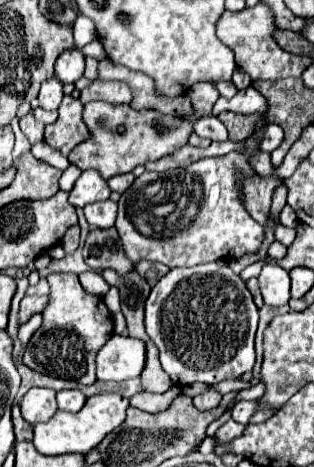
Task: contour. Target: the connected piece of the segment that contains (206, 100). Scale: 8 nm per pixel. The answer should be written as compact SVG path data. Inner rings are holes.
M196 83L196 85L192 85L192 89L188 89L188 95L192 99L192 109L194 109L194 113L188 121L172 121L172 115L156 113L154 109L134 111L134 109L130 109L130 105L112 105L106 101L92 101L92 103L84 105L82 121L86 123L86 127L90 131L90 139L76 145L72 149L72 153L68 155L68 161L82 171L98 169L104 179L110 179L114 175L130 173L134 167L144 165L146 161L158 161L160 157L174 153L176 149L180 149L180 145L188 143L192 125L200 117L210 115L216 99L220 97L212 83ZM118 125L124 125L126 131L118 133L116 131Z

